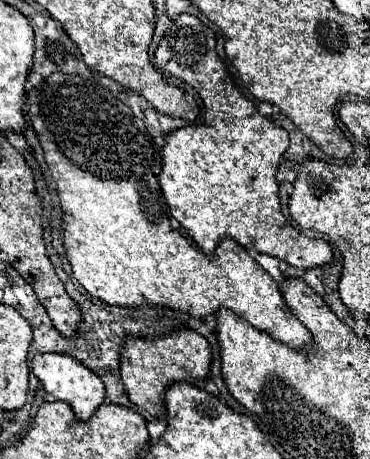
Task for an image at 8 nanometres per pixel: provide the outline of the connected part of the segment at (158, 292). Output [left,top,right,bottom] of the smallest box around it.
[26,75,310,349]

